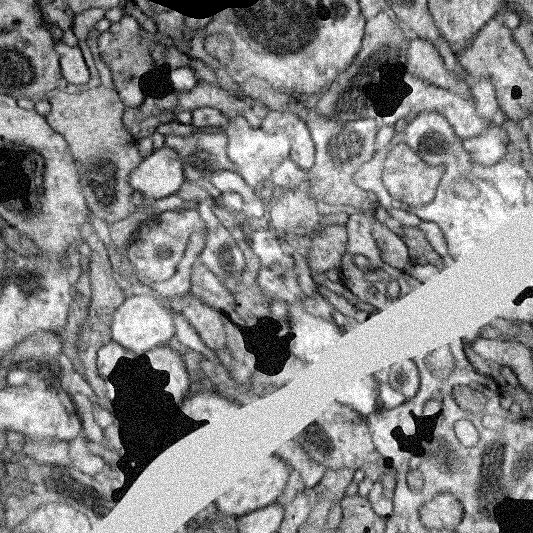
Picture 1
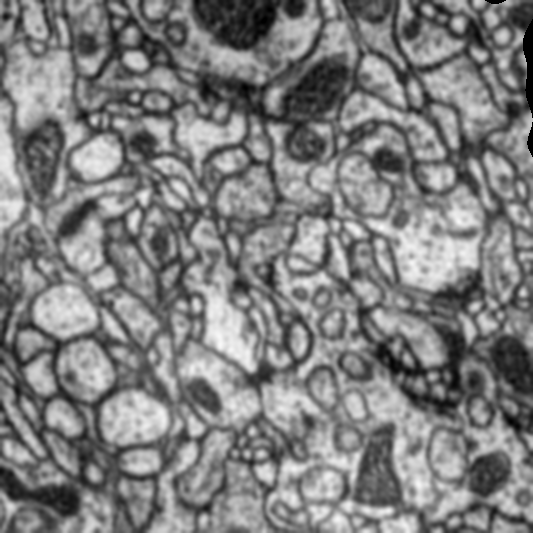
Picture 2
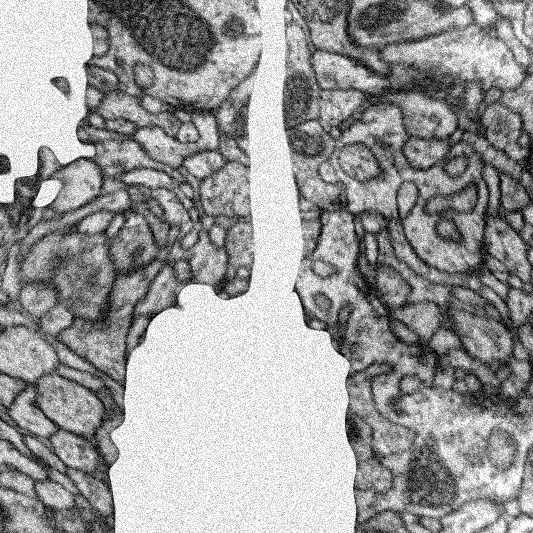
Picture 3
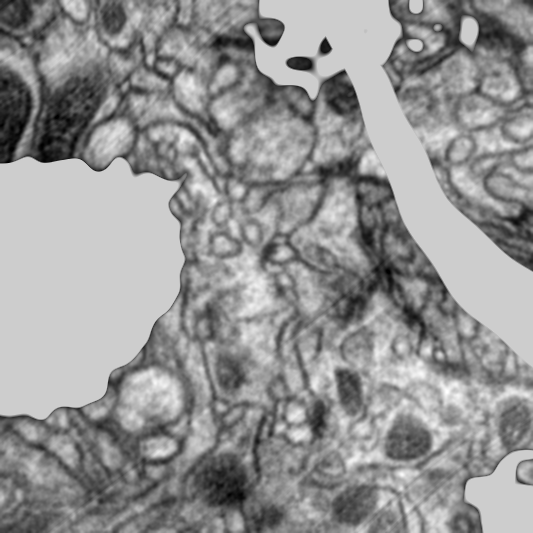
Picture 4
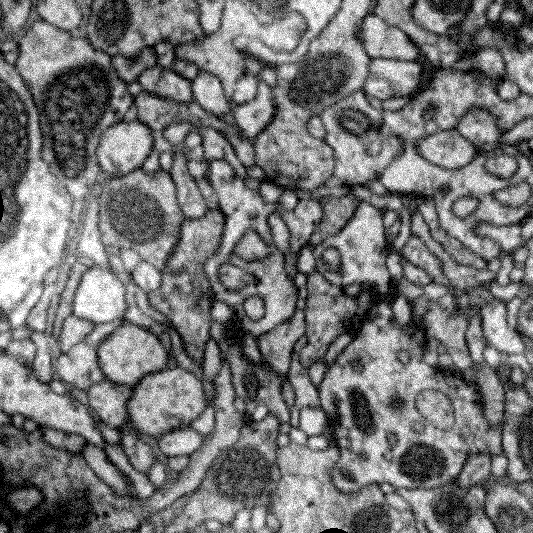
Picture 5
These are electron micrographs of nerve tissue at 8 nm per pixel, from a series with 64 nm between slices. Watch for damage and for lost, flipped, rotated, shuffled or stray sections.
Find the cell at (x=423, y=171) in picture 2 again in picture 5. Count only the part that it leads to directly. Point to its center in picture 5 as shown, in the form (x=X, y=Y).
(x=446, y=150)

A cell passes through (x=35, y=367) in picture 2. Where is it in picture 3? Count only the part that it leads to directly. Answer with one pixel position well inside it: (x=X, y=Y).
(x=29, y=416)

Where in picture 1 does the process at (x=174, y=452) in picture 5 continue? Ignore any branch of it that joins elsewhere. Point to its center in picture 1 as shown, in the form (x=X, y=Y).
(x=260, y=525)

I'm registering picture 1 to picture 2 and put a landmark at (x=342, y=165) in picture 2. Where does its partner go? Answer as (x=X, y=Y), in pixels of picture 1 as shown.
(x=384, y=158)

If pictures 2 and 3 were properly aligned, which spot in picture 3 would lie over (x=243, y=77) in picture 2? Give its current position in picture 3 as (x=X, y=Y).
(x=199, y=96)

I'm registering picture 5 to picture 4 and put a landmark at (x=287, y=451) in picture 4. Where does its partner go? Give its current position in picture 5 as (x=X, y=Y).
(x=305, y=456)

